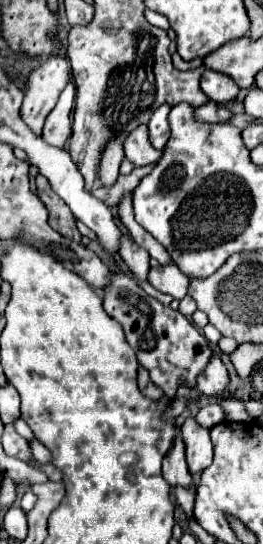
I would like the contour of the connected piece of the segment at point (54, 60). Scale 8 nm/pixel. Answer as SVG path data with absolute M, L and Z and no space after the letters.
M49 56L29 74L21 118L37 136L41 136L45 118L53 110L61 90L67 86L69 80L69 62L61 56Z

